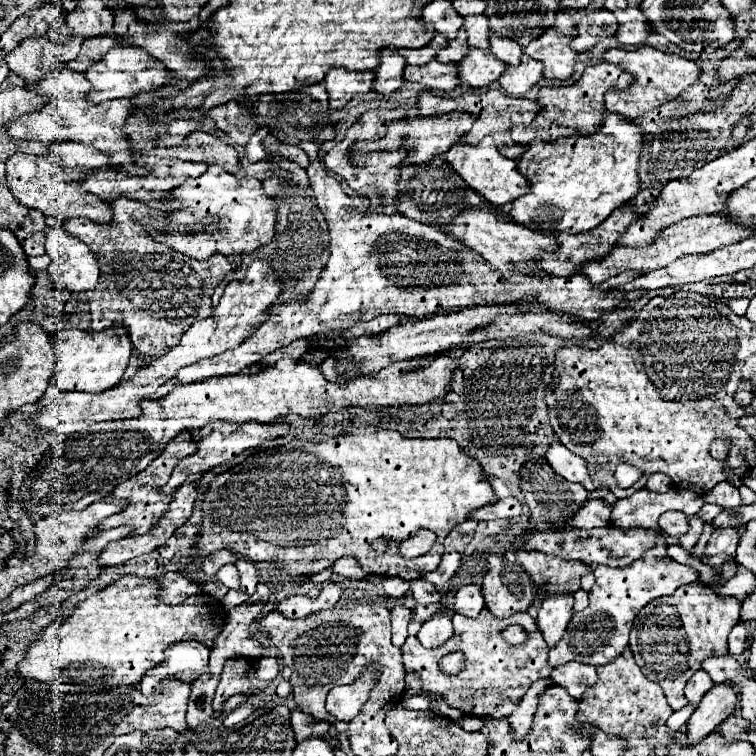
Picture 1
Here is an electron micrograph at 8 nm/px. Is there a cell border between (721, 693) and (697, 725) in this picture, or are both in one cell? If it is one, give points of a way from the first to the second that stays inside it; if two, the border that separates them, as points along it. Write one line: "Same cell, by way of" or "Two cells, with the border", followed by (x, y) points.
Same cell, by way of (709, 709)

